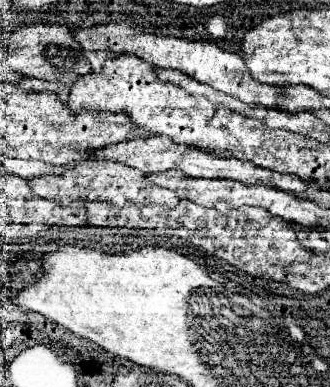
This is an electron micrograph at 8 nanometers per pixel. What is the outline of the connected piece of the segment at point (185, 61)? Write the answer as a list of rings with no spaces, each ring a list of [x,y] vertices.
[[[106,24],[106,26],[96,26],[90,30],[78,30],[74,32],[74,38],[78,38],[78,42],[82,44],[86,52],[100,52],[104,58],[132,54],[158,68],[178,70],[194,78],[196,82],[212,86],[216,92],[224,92],[248,104],[262,104],[266,108],[274,108],[274,102],[280,90],[278,86],[256,82],[238,54],[224,52],[214,42],[206,42],[206,40],[196,42],[196,40],[184,40],[184,38],[172,38],[172,36],[156,36],[156,34],[146,32],[144,28],[128,26],[128,24]]]

